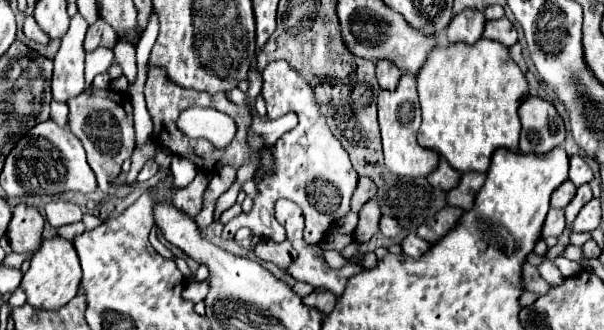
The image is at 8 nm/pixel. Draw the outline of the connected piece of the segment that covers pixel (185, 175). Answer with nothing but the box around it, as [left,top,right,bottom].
[172,156,198,188]

